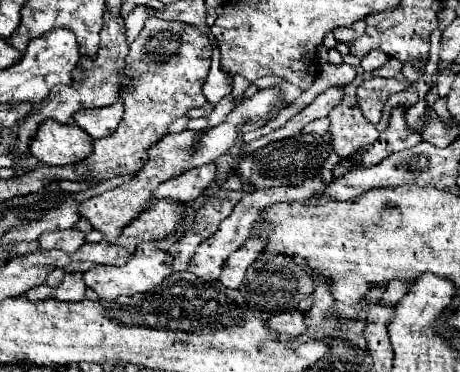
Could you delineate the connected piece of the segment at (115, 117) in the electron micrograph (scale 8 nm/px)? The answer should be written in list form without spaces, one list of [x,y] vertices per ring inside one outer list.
[[[122,101],[110,105],[110,107],[100,107],[100,109],[84,109],[78,111],[74,121],[80,125],[92,139],[102,139],[106,135],[112,135],[124,115],[124,105]]]

